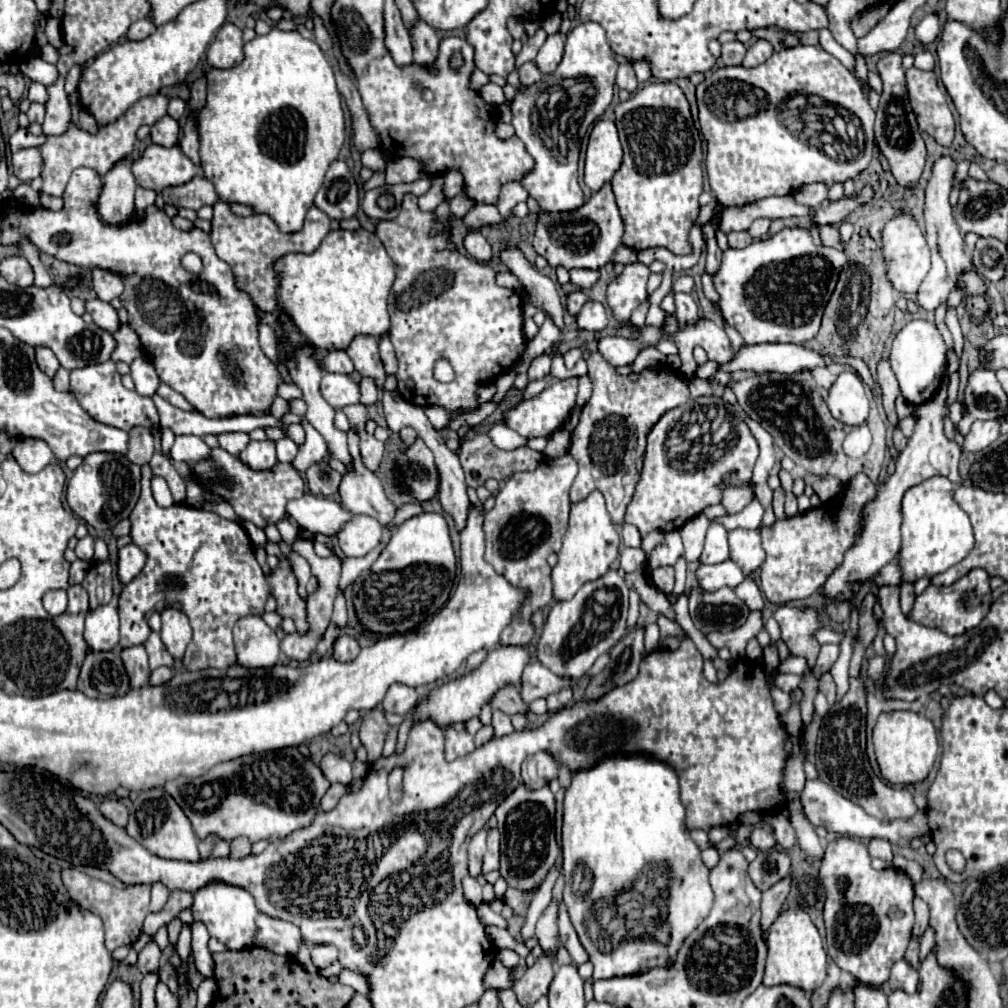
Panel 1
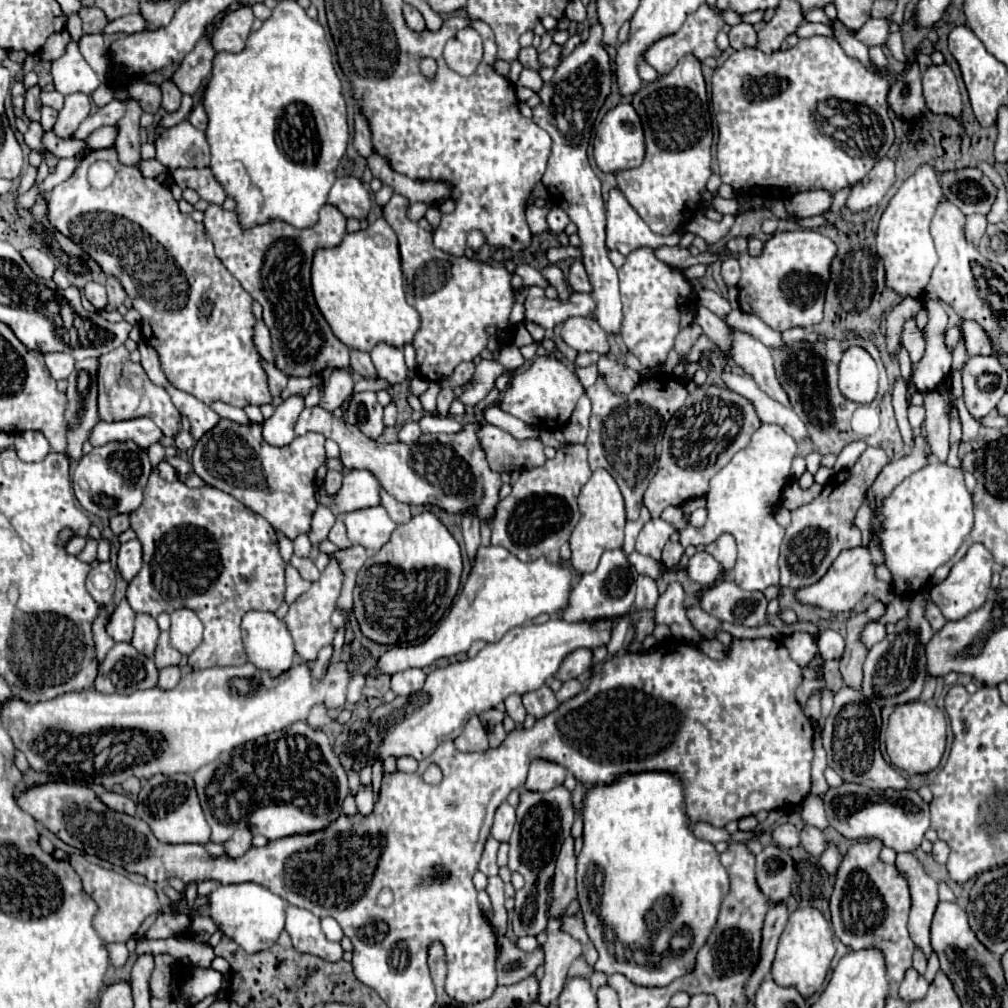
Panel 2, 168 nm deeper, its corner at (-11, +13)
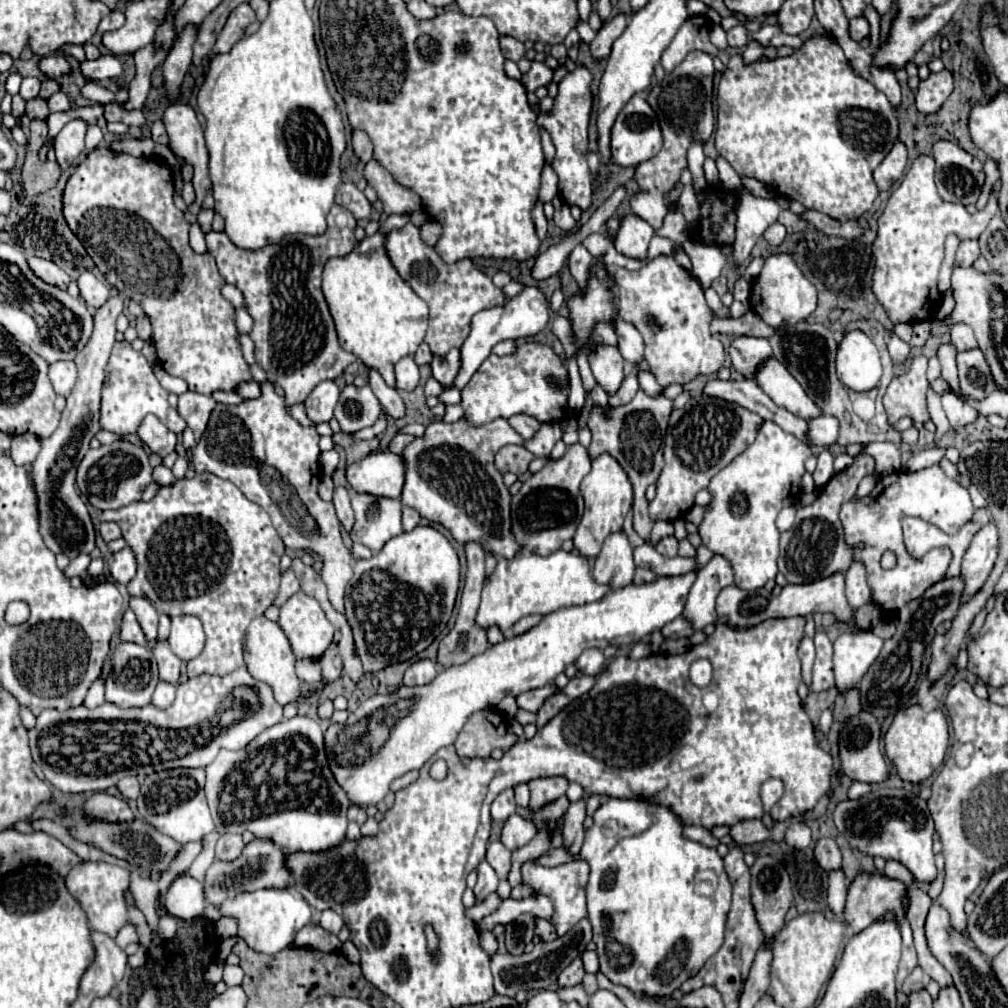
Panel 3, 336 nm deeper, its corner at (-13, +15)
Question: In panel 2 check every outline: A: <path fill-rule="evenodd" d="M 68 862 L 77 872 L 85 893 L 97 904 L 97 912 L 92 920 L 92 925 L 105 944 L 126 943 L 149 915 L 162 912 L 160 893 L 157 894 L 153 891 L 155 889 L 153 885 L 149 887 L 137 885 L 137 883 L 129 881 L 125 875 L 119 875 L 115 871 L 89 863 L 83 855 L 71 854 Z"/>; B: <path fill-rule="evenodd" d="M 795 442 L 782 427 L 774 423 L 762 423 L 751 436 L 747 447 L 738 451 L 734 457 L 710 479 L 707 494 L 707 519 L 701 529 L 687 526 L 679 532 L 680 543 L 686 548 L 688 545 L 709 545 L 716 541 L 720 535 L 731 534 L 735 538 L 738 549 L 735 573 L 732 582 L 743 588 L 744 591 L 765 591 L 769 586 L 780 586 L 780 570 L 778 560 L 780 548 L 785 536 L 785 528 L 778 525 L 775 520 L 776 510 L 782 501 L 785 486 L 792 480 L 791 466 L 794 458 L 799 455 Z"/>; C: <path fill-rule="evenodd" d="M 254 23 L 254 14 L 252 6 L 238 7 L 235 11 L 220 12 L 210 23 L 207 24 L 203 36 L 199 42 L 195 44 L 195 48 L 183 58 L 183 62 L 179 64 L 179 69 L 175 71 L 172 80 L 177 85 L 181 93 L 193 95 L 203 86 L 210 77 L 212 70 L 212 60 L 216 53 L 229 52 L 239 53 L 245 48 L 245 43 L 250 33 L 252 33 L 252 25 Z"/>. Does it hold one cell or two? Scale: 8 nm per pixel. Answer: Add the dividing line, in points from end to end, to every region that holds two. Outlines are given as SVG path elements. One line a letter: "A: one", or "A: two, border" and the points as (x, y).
A: one
B: one
C: two, border (227, 11), (210, 36), (212, 48), (216, 52)

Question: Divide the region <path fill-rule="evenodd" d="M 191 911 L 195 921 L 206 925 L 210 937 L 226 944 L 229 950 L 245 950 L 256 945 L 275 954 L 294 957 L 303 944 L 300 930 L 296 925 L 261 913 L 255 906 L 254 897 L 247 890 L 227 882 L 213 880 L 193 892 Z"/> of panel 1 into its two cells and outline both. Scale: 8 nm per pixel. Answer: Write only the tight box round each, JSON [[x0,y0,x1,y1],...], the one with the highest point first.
[[191,880,261,950],[253,913,303,957]]

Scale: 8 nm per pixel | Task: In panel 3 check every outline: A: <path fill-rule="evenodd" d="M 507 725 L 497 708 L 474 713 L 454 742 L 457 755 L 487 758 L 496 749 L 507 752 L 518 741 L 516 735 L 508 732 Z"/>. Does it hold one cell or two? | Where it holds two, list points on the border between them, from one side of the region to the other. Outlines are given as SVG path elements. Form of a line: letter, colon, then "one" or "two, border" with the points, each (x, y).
A: one

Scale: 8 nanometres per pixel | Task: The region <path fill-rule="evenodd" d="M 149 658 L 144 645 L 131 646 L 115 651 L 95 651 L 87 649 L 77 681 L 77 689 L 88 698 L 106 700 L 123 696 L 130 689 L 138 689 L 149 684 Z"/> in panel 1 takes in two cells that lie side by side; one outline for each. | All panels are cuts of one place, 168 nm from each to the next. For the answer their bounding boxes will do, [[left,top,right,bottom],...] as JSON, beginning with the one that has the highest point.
[[120,645,149,689],[77,648,131,700]]

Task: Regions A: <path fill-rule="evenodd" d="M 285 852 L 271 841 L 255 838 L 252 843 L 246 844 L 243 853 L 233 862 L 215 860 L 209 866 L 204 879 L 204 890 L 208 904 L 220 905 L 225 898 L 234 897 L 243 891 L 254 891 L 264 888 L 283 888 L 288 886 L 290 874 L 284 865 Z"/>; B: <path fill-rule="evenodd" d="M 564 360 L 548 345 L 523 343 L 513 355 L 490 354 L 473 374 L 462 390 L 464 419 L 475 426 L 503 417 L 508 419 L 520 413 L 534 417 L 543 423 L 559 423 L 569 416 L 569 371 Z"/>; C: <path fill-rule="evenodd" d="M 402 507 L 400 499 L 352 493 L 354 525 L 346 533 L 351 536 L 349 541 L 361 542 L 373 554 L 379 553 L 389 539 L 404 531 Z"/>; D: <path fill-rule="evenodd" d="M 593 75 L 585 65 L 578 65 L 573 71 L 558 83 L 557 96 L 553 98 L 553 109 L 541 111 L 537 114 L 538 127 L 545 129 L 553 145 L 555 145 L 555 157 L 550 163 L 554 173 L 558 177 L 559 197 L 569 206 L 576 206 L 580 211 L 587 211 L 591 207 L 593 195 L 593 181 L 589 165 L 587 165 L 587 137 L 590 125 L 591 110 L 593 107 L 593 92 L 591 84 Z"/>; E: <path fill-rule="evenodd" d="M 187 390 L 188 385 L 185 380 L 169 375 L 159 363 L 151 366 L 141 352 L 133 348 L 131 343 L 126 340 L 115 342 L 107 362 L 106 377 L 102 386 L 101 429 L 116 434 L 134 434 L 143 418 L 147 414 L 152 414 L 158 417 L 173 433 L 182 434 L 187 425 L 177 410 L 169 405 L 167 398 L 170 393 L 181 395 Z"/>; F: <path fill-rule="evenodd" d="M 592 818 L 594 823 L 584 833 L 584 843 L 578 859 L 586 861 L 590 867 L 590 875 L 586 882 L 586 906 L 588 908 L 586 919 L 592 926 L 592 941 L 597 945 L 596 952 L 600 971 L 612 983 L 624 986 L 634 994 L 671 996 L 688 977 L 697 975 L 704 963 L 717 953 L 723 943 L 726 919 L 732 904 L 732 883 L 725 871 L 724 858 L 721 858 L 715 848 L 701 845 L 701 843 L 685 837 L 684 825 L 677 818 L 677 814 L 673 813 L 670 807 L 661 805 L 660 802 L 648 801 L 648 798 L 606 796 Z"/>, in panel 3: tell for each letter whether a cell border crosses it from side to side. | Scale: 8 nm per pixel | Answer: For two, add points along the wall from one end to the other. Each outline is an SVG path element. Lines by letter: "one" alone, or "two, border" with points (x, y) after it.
A: one
B: one
C: one
D: one
E: two, border (152, 366), (154, 377), (168, 393)
F: one

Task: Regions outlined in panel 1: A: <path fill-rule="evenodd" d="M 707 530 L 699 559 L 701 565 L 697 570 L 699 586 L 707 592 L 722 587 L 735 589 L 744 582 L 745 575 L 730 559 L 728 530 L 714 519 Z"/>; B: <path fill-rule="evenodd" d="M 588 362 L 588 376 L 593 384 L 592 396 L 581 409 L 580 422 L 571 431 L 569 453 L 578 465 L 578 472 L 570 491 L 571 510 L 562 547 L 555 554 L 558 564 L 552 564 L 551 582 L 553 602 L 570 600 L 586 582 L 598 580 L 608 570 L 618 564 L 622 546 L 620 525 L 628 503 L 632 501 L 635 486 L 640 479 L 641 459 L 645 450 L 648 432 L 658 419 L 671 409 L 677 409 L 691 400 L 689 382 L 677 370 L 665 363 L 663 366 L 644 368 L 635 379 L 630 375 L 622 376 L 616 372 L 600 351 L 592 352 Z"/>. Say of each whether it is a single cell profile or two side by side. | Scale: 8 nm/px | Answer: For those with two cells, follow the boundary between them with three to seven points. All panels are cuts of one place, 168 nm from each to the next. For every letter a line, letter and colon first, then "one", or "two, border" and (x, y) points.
A: two, border (729, 559), (713, 564), (701, 564)
B: two, border (571, 503), (580, 501), (590, 492), (597, 490), (604, 499), (607, 514), (618, 527)

